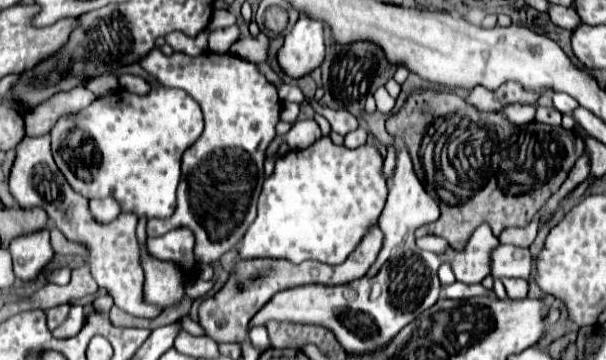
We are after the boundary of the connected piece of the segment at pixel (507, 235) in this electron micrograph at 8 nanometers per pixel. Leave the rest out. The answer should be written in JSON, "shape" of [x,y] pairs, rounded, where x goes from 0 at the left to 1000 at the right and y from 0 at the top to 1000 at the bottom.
{"shape":[[[880,606],[866,633],[833,633],[823,656],[830,678],[847,683],[876,683],[886,656],[886,606]]]}

